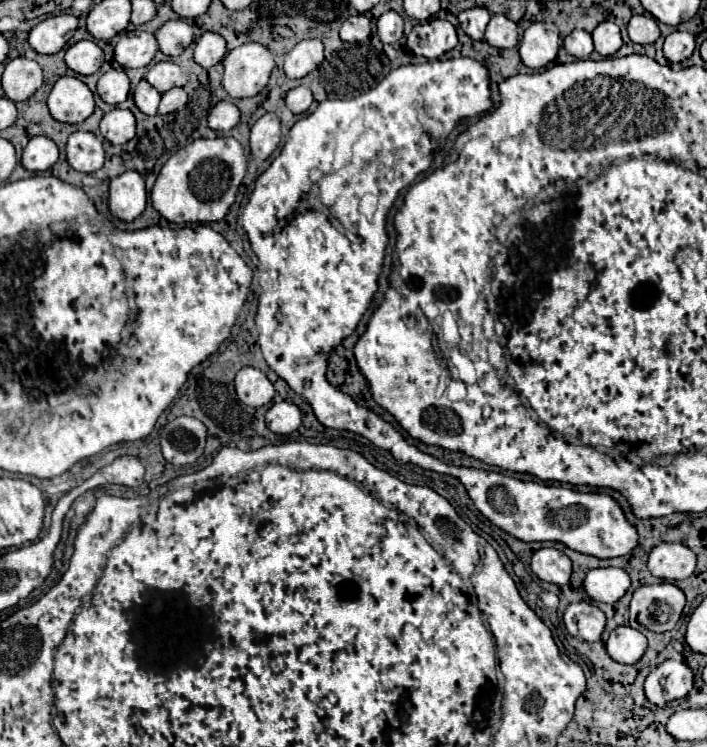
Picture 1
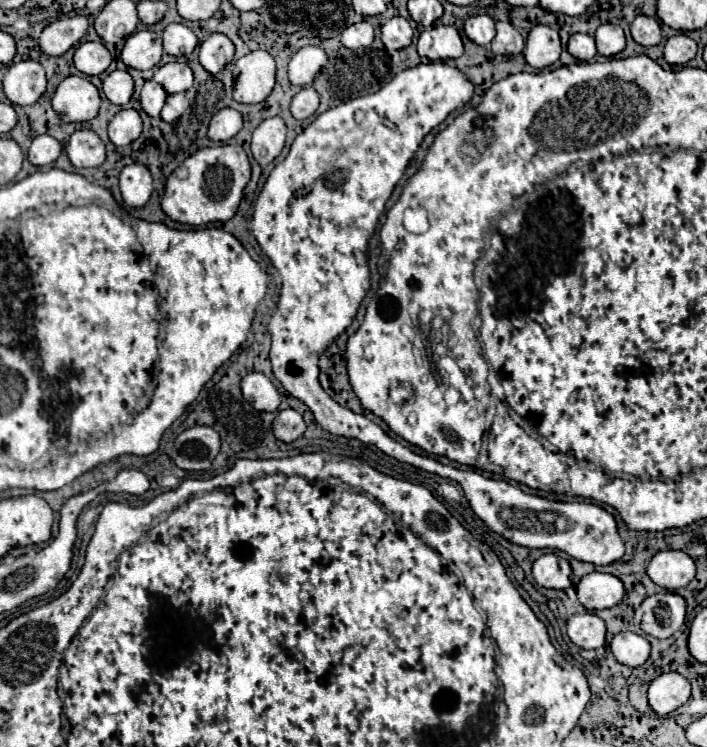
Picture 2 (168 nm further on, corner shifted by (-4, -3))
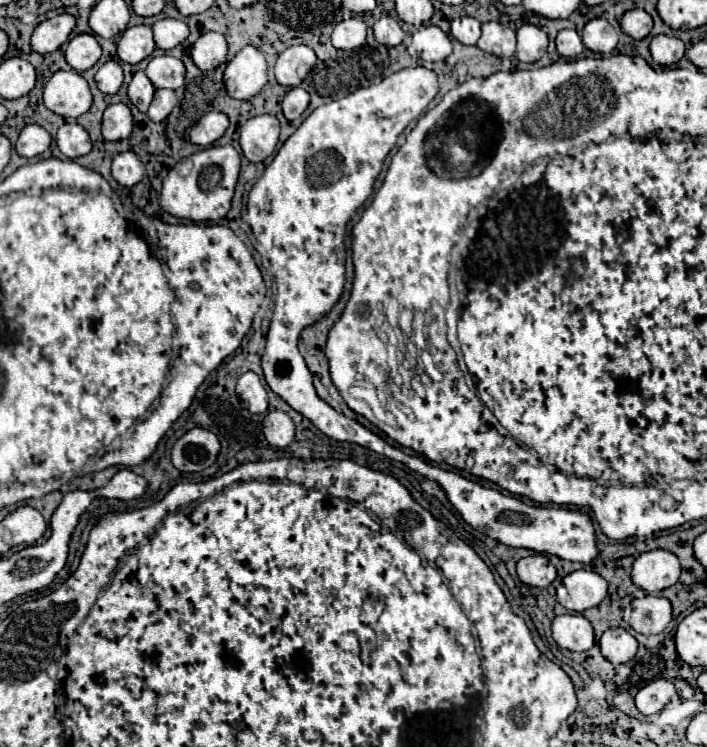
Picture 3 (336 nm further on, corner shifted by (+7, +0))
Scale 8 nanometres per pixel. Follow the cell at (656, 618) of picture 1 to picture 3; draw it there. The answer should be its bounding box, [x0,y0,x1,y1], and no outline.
[629,595,671,635]

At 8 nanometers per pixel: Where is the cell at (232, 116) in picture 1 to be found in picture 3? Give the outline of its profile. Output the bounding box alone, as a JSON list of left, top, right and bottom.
[189,111,229,147]

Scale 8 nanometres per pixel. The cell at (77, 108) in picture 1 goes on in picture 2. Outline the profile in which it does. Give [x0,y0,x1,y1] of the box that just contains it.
[52,76,100,122]

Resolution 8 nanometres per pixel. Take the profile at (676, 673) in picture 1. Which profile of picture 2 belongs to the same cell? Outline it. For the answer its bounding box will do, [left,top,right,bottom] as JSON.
[648,672,690,716]

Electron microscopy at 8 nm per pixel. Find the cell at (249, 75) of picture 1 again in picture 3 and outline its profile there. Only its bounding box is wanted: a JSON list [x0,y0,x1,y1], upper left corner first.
[225,45,267,99]

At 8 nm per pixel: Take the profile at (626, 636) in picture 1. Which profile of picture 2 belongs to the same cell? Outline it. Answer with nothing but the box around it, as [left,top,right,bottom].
[610,632,650,668]

